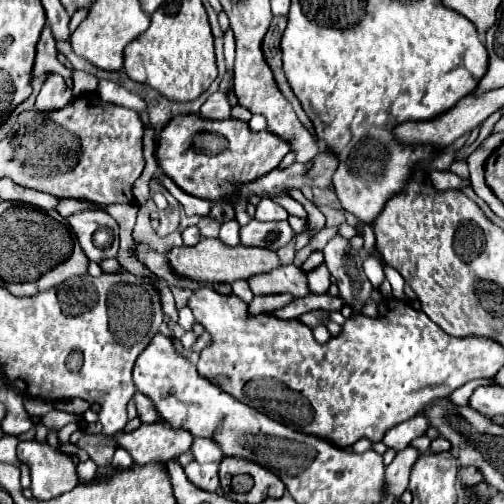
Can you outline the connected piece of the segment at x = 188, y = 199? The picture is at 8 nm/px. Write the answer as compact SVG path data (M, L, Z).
M159 175L159 182L165 187L172 196L181 202L181 206L185 208L187 216L207 216L211 212L211 208L215 206L213 200L203 200L203 198L195 198L187 192L183 192L168 176Z

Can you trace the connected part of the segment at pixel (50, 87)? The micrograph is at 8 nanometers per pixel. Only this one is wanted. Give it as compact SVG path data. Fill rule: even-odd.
M49 74L37 96L35 108L37 110L53 110L53 108L61 108L61 106L69 104L69 100L73 100L73 92L65 84L65 80L59 74Z

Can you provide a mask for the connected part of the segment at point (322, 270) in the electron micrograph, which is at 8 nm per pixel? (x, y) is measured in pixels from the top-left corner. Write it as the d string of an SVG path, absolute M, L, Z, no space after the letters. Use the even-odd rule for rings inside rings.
M321 264L321 266L317 266L317 268L313 268L309 272L309 288L311 288L311 292L325 294L329 290L329 286L331 286L331 272L327 270L325 264Z

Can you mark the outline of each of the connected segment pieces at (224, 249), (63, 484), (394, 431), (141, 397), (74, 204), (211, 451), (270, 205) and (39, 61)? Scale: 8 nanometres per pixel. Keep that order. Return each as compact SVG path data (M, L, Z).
M203 238L197 246L171 248L167 252L167 262L177 276L199 282L199 284L233 282L233 280L239 280L239 278L251 278L253 274L269 272L269 270L279 266L277 254L269 252L267 248L249 248L249 246L231 248L231 246L223 244L219 238Z
M35 440L19 442L17 458L31 468L31 492L37 500L55 498L77 484L77 472L71 458L47 444Z
M417 414L417 416L409 418L409 420L393 426L391 430L387 430L385 436L383 436L383 444L385 444L387 448L393 448L393 450L399 452L399 450L407 448L413 438L423 436L427 428L429 428L429 424L425 422L425 416Z
M135 392L135 404L137 404L137 414L139 414L141 422L151 424L151 422L161 420L161 418L159 418L159 412L155 410L153 402L149 400L149 396L145 396L145 394L141 394L141 392Z
M65 198L61 200L61 208L57 208L57 212L61 216L69 216L73 212L79 212L79 210L87 210L87 208L95 208L93 202L85 202L85 200L71 200L71 198Z
M195 438L193 446L191 446L191 452L193 452L193 458L197 462L201 462L201 464L205 464L205 462L221 462L221 458L223 458L221 446L211 438Z
M263 198L257 204L257 212L255 212L257 220L287 220L289 214L283 206L279 206L277 202L273 202L271 198Z
M49 26L43 28L41 32L41 40L37 44L37 58L35 58L35 66L33 66L33 76L41 76L45 72L59 72L65 80L71 76L71 70L65 68L59 60L57 60L57 48L55 48L55 40L49 32Z

